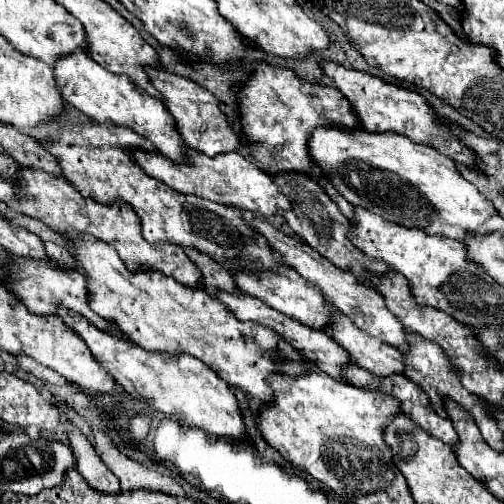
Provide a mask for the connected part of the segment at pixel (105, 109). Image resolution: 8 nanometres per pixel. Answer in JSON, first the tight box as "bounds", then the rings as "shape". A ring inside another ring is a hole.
{"bounds":[54,51,186,163],"shape":[[[76,51],[58,59],[54,69],[56,83],[62,91],[62,97],[74,105],[78,111],[88,115],[96,123],[110,123],[114,127],[130,127],[134,133],[150,139],[158,153],[168,157],[174,163],[186,163],[186,143],[178,135],[174,127],[174,119],[170,119],[170,111],[162,107],[160,99],[150,97],[144,89],[136,87],[126,75],[116,75],[106,71],[102,65],[94,63],[84,51]]]}

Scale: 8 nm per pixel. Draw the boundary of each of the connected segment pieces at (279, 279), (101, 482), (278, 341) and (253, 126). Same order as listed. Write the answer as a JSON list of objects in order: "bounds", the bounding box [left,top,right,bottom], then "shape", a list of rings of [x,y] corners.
[{"bounds":[234,267,332,329],"shape":[[[282,267],[282,271],[278,273],[270,273],[270,271],[264,271],[260,275],[256,273],[244,273],[244,271],[238,271],[234,275],[236,279],[236,285],[248,293],[248,295],[254,295],[258,299],[262,299],[266,305],[274,307],[276,311],[282,311],[286,315],[290,315],[292,319],[298,319],[300,323],[306,323],[308,327],[314,327],[314,329],[328,329],[328,323],[332,319],[332,305],[320,295],[318,287],[314,287],[312,283],[306,283],[306,279],[300,279],[300,275],[294,271],[294,269],[288,269],[288,267]]]},{"bounds":[66,423,120,493],"shape":[[[66,423],[66,435],[76,455],[76,463],[78,463],[76,469],[90,483],[90,487],[102,493],[120,493],[118,477],[100,461],[94,447],[84,437],[84,433],[78,429],[76,423]]]},{"bounds":[74,235,310,403],"shape":[[[82,235],[78,241],[74,241],[74,257],[78,263],[78,269],[84,269],[88,277],[88,295],[90,295],[90,307],[94,313],[98,313],[104,319],[114,321],[122,333],[130,337],[138,347],[146,351],[160,351],[168,355],[192,355],[206,363],[218,377],[222,377],[228,385],[240,387],[244,393],[258,397],[262,403],[272,403],[272,393],[268,387],[268,375],[280,373],[280,375],[292,375],[302,377],[310,373],[310,361],[302,357],[302,351],[296,347],[290,347],[286,339],[280,335],[274,335],[270,327],[258,327],[258,323],[242,323],[218,303],[218,299],[210,297],[206,291],[190,289],[176,279],[166,277],[160,271],[128,271],[114,247],[90,237]]]},{"bounds":[238,63,360,219],"shape":[[[266,63],[256,65],[252,79],[238,93],[240,113],[242,113],[242,131],[250,139],[248,155],[270,175],[286,171],[302,171],[332,197],[332,201],[342,209],[346,219],[354,219],[354,207],[334,191],[330,179],[322,175],[322,169],[312,161],[308,141],[314,129],[318,127],[338,127],[344,131],[360,129],[360,121],[350,107],[350,101],[332,85],[310,85],[300,81],[294,71],[282,67],[270,67]]]}]

